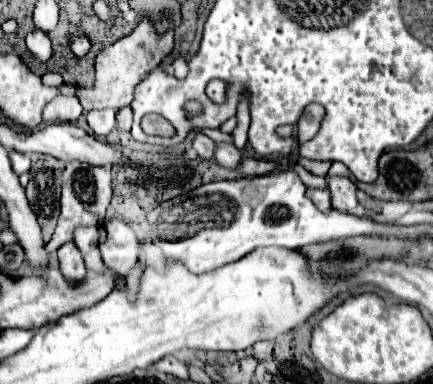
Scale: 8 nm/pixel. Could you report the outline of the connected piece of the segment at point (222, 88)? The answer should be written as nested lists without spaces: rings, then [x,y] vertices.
[[[212,80],[206,86],[206,94],[214,100],[214,102],[224,102],[224,92],[226,92],[226,84],[220,80]]]

